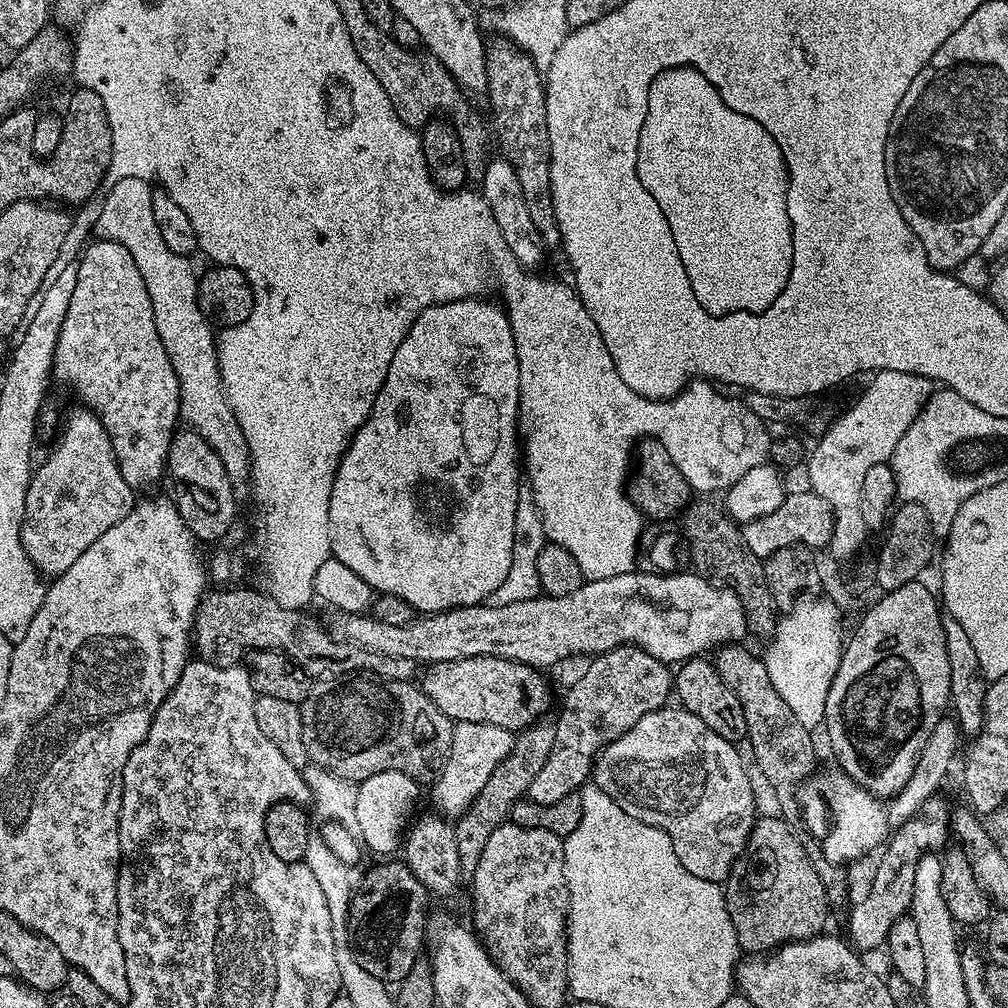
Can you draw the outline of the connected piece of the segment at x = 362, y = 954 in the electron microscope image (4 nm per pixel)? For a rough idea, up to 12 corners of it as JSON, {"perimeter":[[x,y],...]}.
{"perimeter":[[403,862],[363,873],[358,966],[399,982],[426,944],[426,889]]}

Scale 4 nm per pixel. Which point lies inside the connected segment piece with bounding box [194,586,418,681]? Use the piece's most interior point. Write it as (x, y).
(229, 625)

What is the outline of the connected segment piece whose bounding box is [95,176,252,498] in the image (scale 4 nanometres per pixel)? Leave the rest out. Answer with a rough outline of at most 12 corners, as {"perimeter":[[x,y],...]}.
{"perimeter":[[122,176],[95,235],[130,250],[178,378],[181,417],[247,497],[250,450],[218,370],[197,273],[166,246],[153,189]]}

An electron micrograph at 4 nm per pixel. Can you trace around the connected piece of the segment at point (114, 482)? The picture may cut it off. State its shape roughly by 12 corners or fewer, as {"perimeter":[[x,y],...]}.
{"perimeter":[[69,414],[28,483],[20,537],[61,576],[130,514],[108,432]]}

